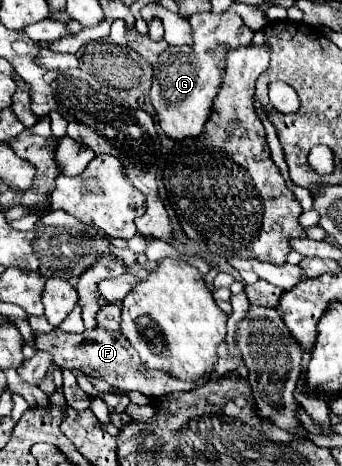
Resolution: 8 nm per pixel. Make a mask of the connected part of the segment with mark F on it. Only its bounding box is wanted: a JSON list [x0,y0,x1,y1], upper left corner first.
[33,329,191,397]

